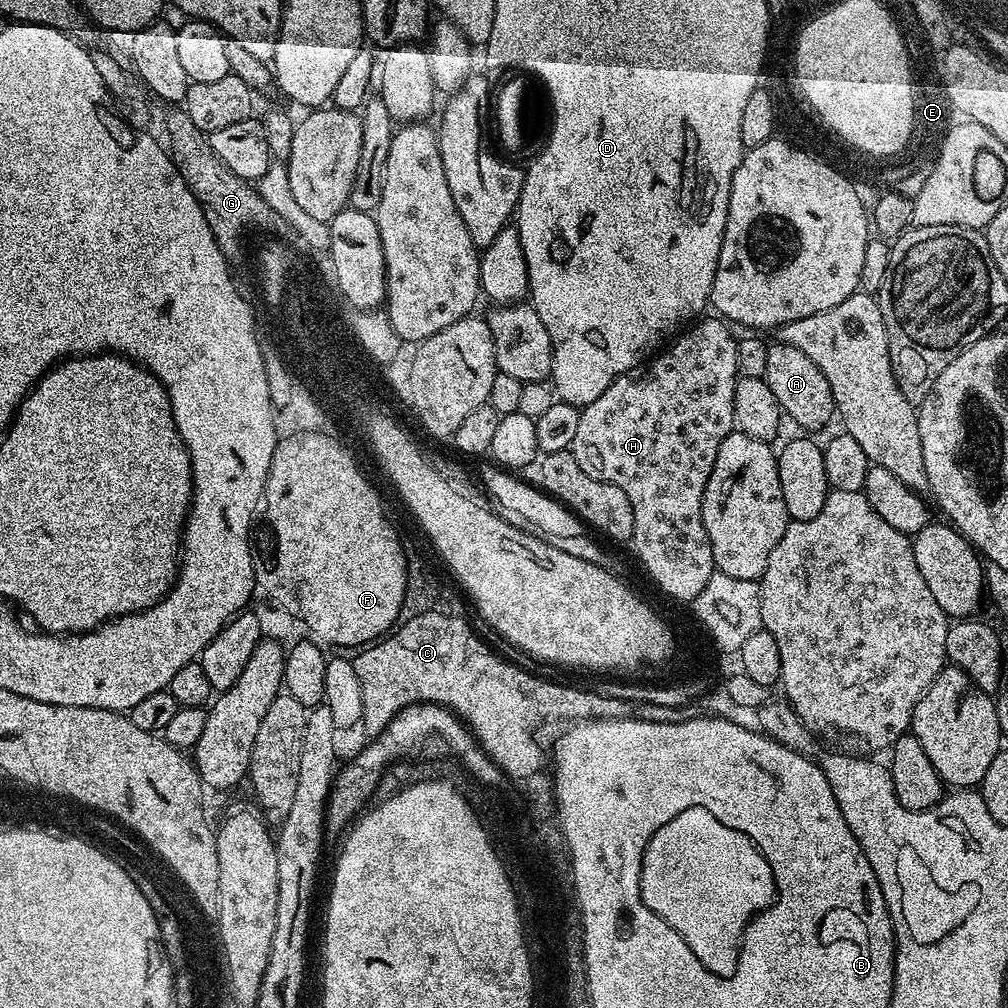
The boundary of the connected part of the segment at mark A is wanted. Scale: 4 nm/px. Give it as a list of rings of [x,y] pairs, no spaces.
[[[771,343],[767,350],[766,374],[763,376],[781,411],[788,415],[802,428],[816,430],[822,427],[835,413],[832,391],[825,376],[818,366],[807,358],[806,354],[794,346]]]

